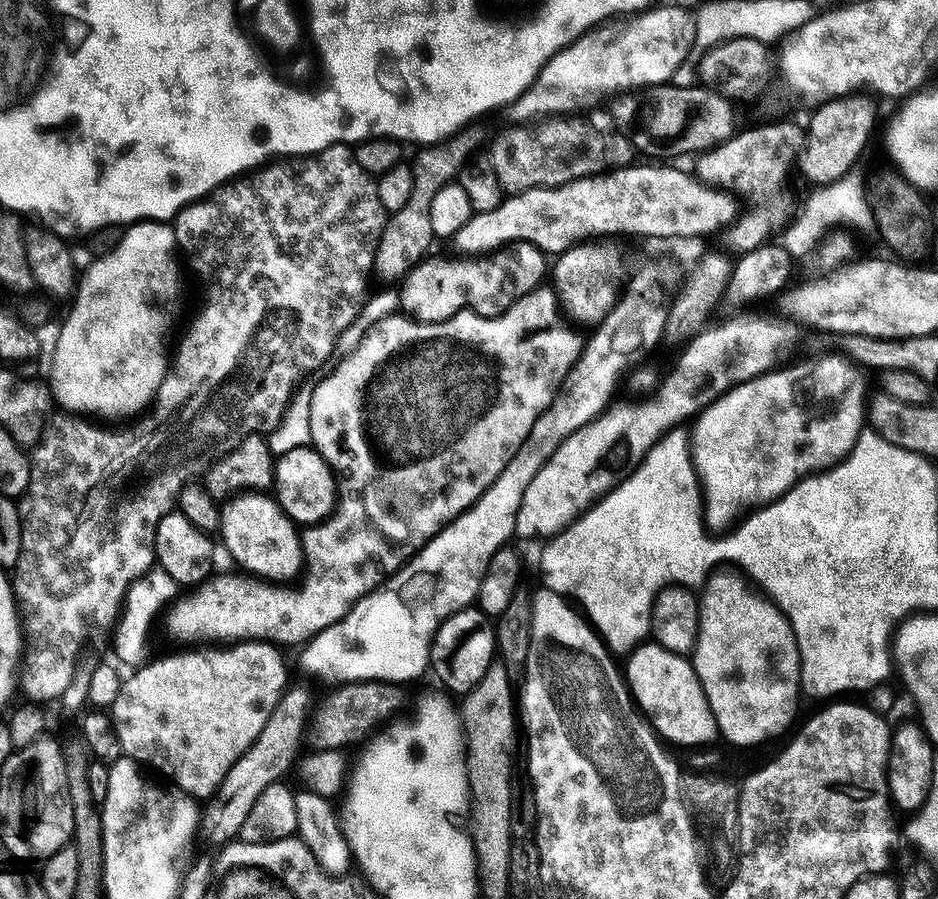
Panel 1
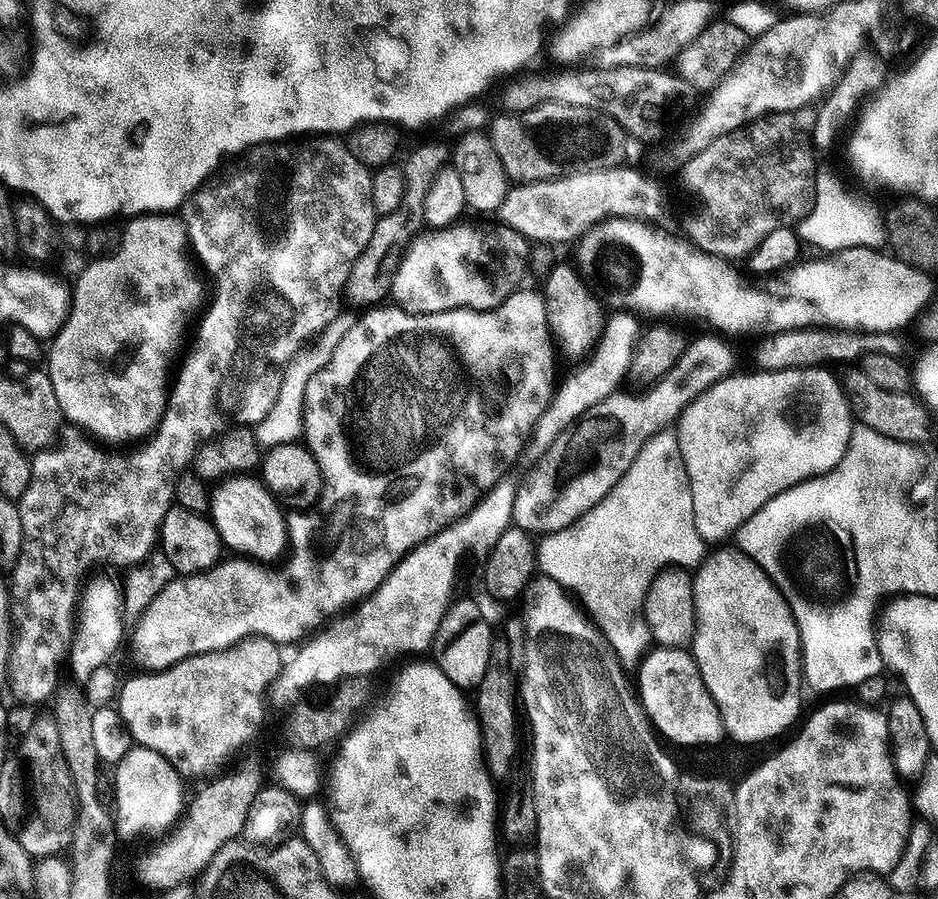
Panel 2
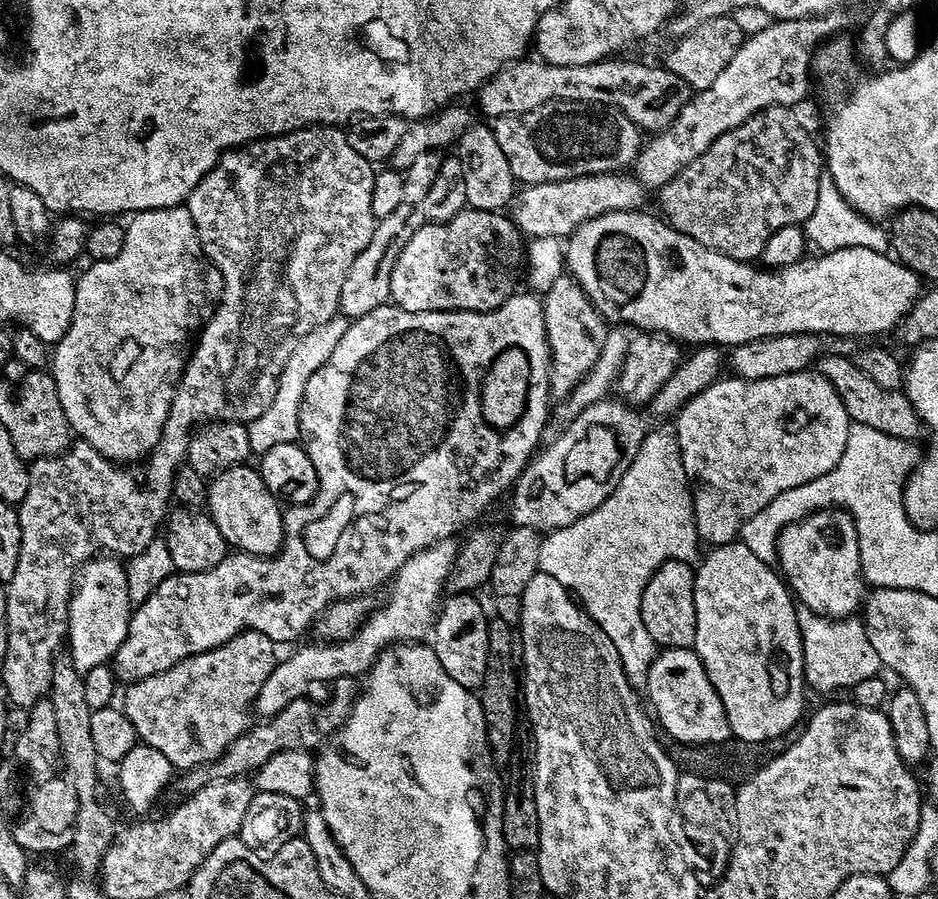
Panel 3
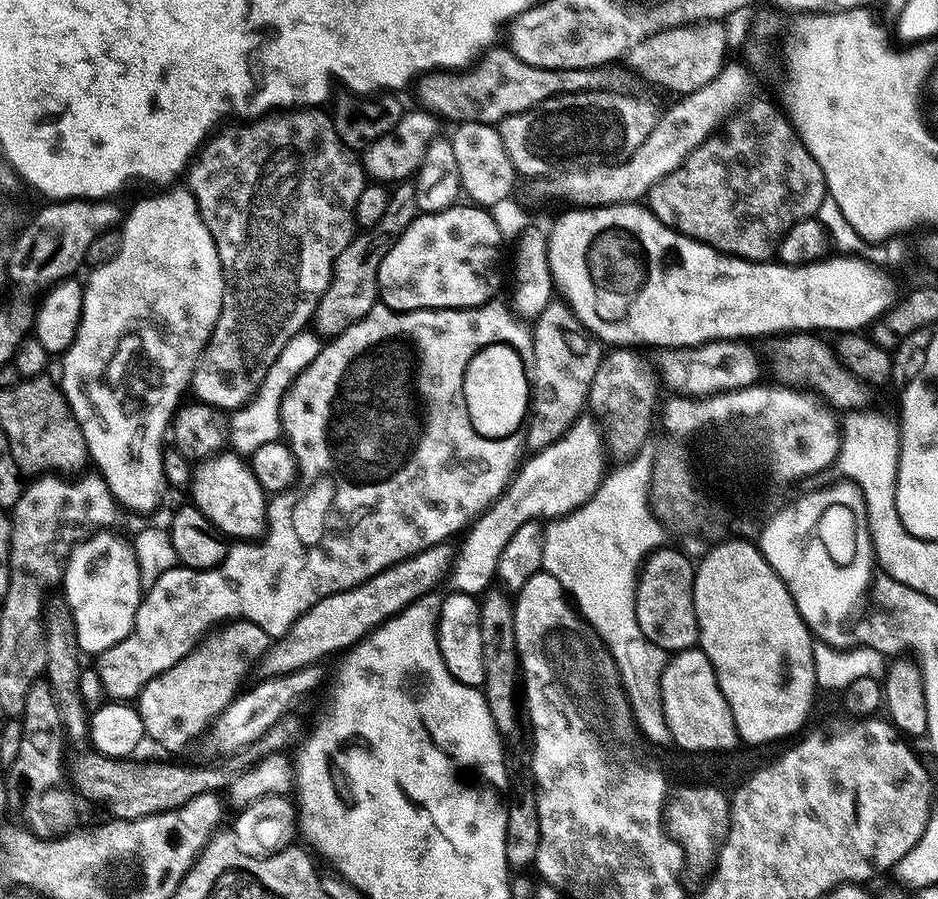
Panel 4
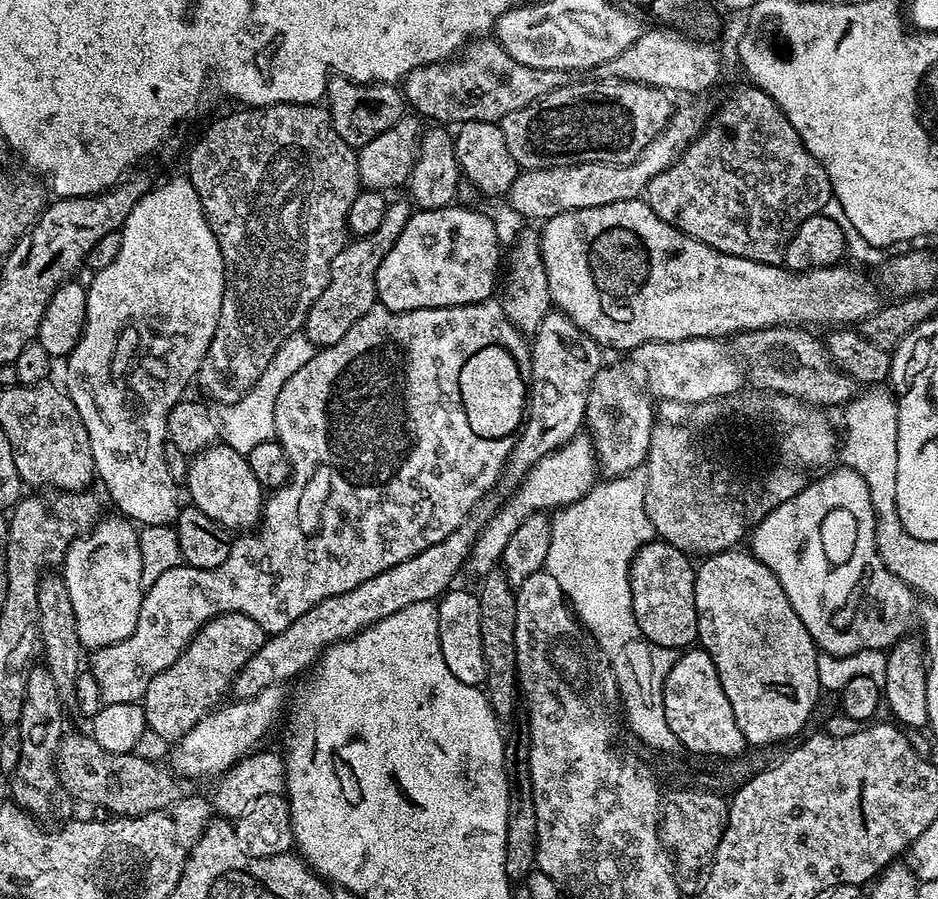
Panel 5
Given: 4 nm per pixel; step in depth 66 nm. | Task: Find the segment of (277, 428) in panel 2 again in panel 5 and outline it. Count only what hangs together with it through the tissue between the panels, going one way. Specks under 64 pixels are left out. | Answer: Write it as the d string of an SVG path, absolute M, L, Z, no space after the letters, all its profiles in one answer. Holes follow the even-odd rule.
M303 331L290 334L290 338L286 338L278 346L274 358L270 358L270 366L266 366L262 378L254 382L251 390L241 400L235 400L233 404L223 405L219 409L218 419L222 425L223 443L246 454L259 443L273 439L276 435L274 410L278 402L278 394L282 394L282 386L286 386L292 375L298 374L298 370L302 370L302 366L306 366L306 362L310 362L310 358L316 355L317 351L316 345L310 342L310 338L304 335Z

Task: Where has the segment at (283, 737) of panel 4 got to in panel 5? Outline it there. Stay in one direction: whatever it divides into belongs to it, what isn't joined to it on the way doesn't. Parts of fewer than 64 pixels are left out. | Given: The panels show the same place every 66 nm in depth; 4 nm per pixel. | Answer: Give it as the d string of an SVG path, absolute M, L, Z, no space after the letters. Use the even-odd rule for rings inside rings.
M90 734L65 735L56 750L56 773L60 785L68 791L73 801L87 806L106 809L117 817L141 816L162 810L189 795L189 781L179 777L167 767L159 768L139 754L111 753L104 750Z

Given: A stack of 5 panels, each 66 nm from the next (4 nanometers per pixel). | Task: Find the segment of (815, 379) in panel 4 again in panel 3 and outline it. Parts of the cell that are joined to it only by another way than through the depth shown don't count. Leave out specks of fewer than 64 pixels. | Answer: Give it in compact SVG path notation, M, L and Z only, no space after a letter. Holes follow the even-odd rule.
M848 354L821 355L819 364L818 372L828 379L830 386L837 391L852 424L871 426L874 430L882 430L884 434L890 434L899 440L916 442L919 436L921 439L920 416L914 410L907 392L900 388L878 386L878 382L874 382L874 378L870 378L870 374L866 374L866 370L862 370Z

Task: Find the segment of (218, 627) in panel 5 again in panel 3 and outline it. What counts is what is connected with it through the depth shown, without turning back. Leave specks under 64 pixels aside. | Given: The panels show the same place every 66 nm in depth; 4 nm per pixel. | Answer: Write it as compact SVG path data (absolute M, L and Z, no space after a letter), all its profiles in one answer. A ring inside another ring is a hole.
M242 630L217 648L188 656L182 662L170 666L170 670L162 670L150 678L127 685L122 692L122 711L133 724L137 737L164 754L173 769L187 770L200 764L209 764L218 759L228 749L230 742L234 742L234 738L241 736L249 727L250 706L255 705L262 682L270 678L278 663L276 648L277 645L266 638L266 634Z

